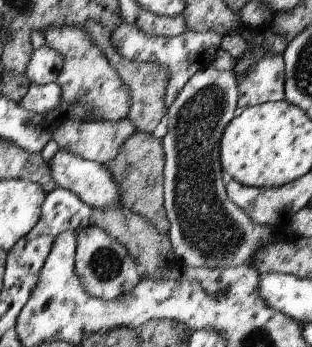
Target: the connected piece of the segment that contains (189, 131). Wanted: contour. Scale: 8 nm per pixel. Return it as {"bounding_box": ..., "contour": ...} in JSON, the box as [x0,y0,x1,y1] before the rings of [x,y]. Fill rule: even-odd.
{"bounding_box":[161,64,277,269],"contour":[[[212,64],[196,72],[178,93],[177,99],[166,110],[168,114],[167,134],[161,139],[165,163],[163,168],[163,202],[167,218],[171,224],[168,236],[180,260],[180,266],[211,269],[232,269],[248,264],[263,247],[276,239],[277,228],[255,223],[242,207],[229,199],[226,186],[222,181],[221,138],[226,128],[239,111],[240,87],[237,74],[232,71],[219,71]]]}

